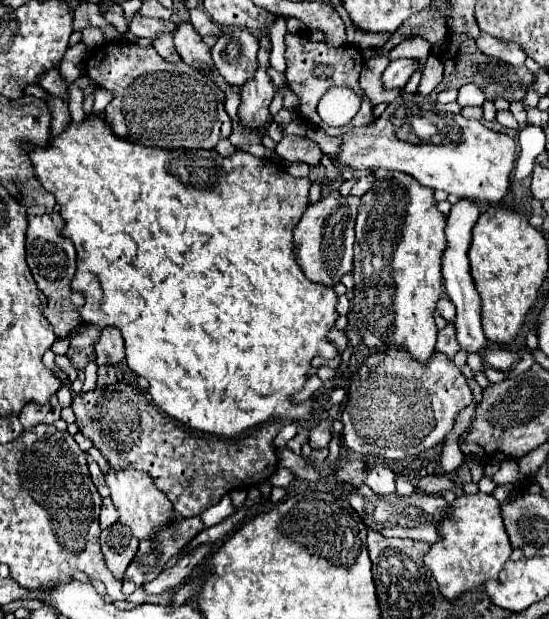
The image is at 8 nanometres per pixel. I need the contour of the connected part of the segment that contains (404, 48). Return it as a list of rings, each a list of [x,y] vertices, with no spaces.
[[[413,37],[413,39],[407,39],[407,41],[403,41],[401,45],[397,45],[397,47],[391,51],[389,59],[413,57],[413,59],[419,59],[419,61],[421,61],[421,67],[423,67],[429,53],[431,53],[431,45],[429,45],[427,41],[421,41],[421,37]]]

